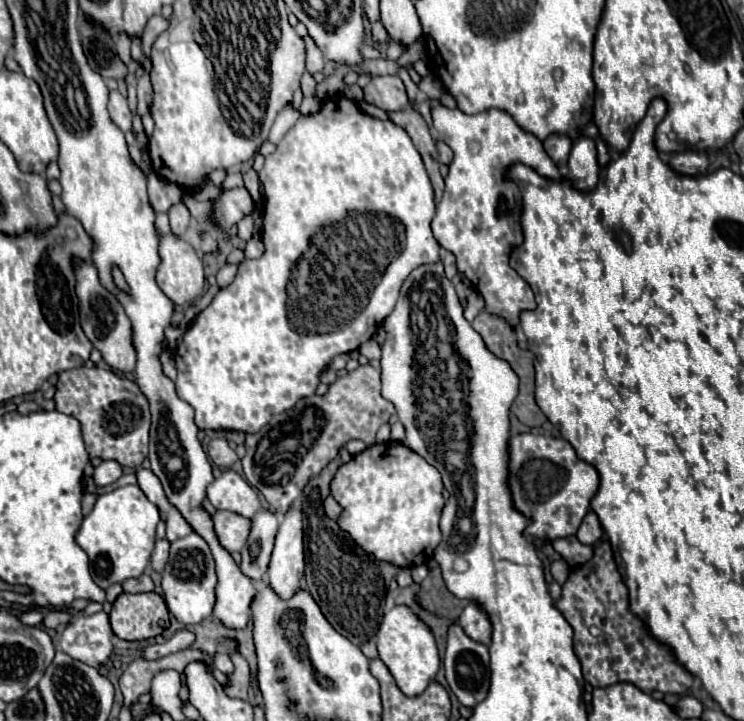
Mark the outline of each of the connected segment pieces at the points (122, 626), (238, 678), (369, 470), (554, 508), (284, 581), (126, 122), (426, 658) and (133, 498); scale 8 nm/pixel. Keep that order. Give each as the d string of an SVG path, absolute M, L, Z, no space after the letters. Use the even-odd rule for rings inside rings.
M122 592L112 604L110 624L118 638L146 640L164 632L168 608L160 594Z
M234 646L230 650L230 660L234 664L234 672L228 674L228 684L224 686L224 692L230 698L240 698L246 700L248 696L248 686L250 686L250 670L248 670L248 662L244 660L244 656L240 654L238 646Z
M398 442L376 444L356 454L348 464L340 466L332 482L332 496L344 508L338 526L350 532L350 536L354 538L354 542L358 542L358 546L362 546L362 550L400 568L412 568L432 560L432 552L440 542L440 514L444 506L442 490L444 486L440 480L440 472L422 456L414 454L410 448Z
M518 434L510 438L510 490L514 498L514 506L528 518L532 524L526 528L526 536L538 538L566 538L576 534L582 518L590 508L590 500L598 490L598 472L588 462L582 462L574 448L562 438L546 438L540 434Z
M290 506L284 512L276 544L268 568L268 584L276 590L280 598L290 598L294 590L300 586L300 578L304 574L304 526L302 526L302 510L298 506Z
M112 90L112 92L110 92L108 112L110 112L112 122L114 122L122 132L132 130L132 112L130 112L130 108L128 108L126 96L122 96L118 90Z
M398 604L386 612L386 616L380 624L380 630L378 630L378 654L406 696L422 694L426 690L426 686L434 680L438 666L440 666L434 634L414 614L414 610L404 604Z
M136 484L102 494L96 500L94 510L84 518L76 536L76 544L90 558L92 580L106 590L110 584L124 582L126 578L138 578L150 562L158 522L158 506L154 506Z

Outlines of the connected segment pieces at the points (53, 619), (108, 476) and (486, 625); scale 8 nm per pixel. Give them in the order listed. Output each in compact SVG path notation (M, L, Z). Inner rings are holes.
M50 612L44 618L44 626L46 628L60 628L62 624L68 624L72 620L72 614L68 612Z
M116 460L100 462L100 466L96 466L96 470L94 470L94 482L96 482L96 486L110 486L120 476L122 476L122 466Z
M468 604L464 608L464 612L458 618L458 624L462 626L462 630L476 642L488 646L490 638L492 638L492 626L490 620L486 616L486 612L480 610L478 604Z

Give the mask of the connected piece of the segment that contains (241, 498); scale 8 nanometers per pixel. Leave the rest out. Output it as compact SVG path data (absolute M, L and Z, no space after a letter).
M224 470L206 490L208 500L216 510L230 510L252 518L260 510L256 490L234 470Z

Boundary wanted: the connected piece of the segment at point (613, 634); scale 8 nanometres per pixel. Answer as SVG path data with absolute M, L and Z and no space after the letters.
M608 540L596 544L592 560L570 574L562 586L562 598L556 602L556 608L574 630L574 654L580 660L584 680L592 686L628 682L646 694L654 690L686 694L694 676L676 662L670 646L650 636L646 624L630 610L628 588L608 552L612 552Z

